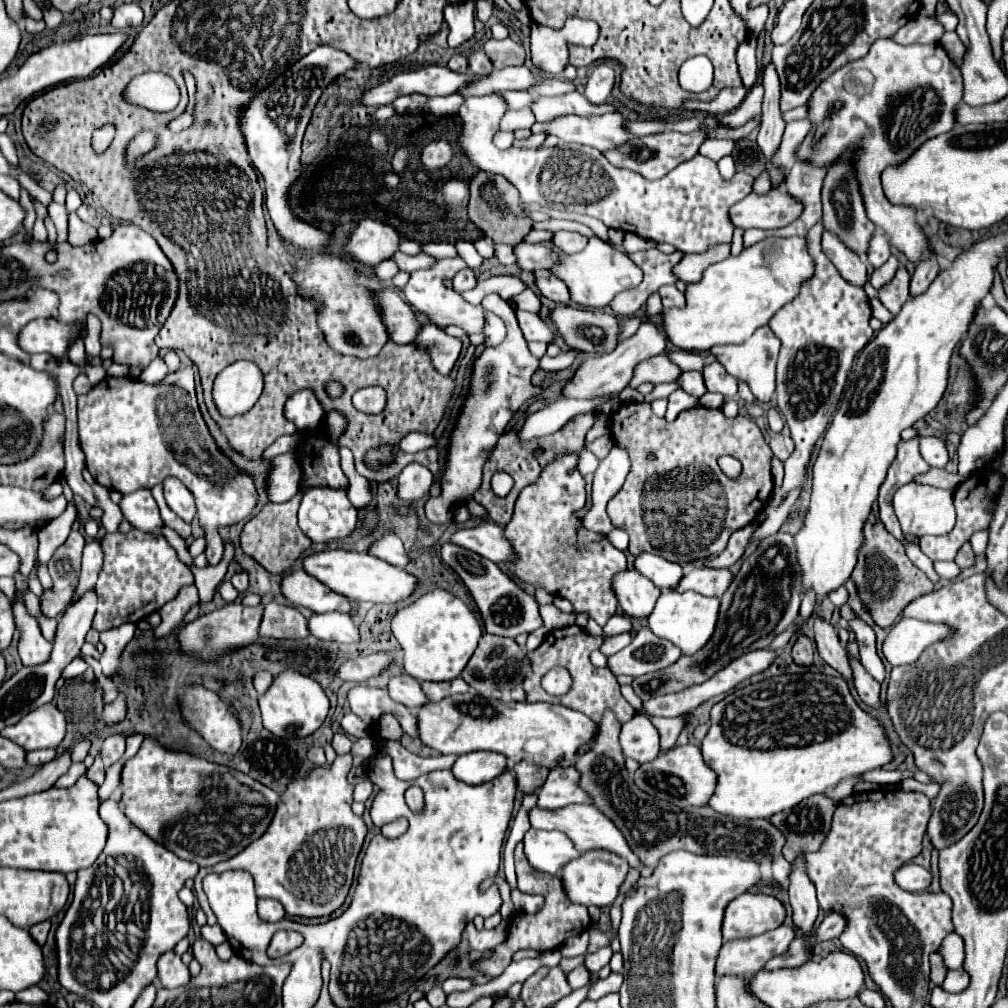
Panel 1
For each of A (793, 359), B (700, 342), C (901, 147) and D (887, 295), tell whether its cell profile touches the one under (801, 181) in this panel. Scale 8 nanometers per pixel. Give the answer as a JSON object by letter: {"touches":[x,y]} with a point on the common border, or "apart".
{"A":{"touches":[812,226]},"B":{"touches":[775,236]},"C":{"touches":[805,162]},"D":"apart"}

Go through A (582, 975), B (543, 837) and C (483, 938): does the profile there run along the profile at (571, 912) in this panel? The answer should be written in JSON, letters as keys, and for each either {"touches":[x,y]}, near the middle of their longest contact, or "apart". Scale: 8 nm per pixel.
{"A":"apart","B":{"touches":[527,859]},"C":{"touches":[499,944]}}

